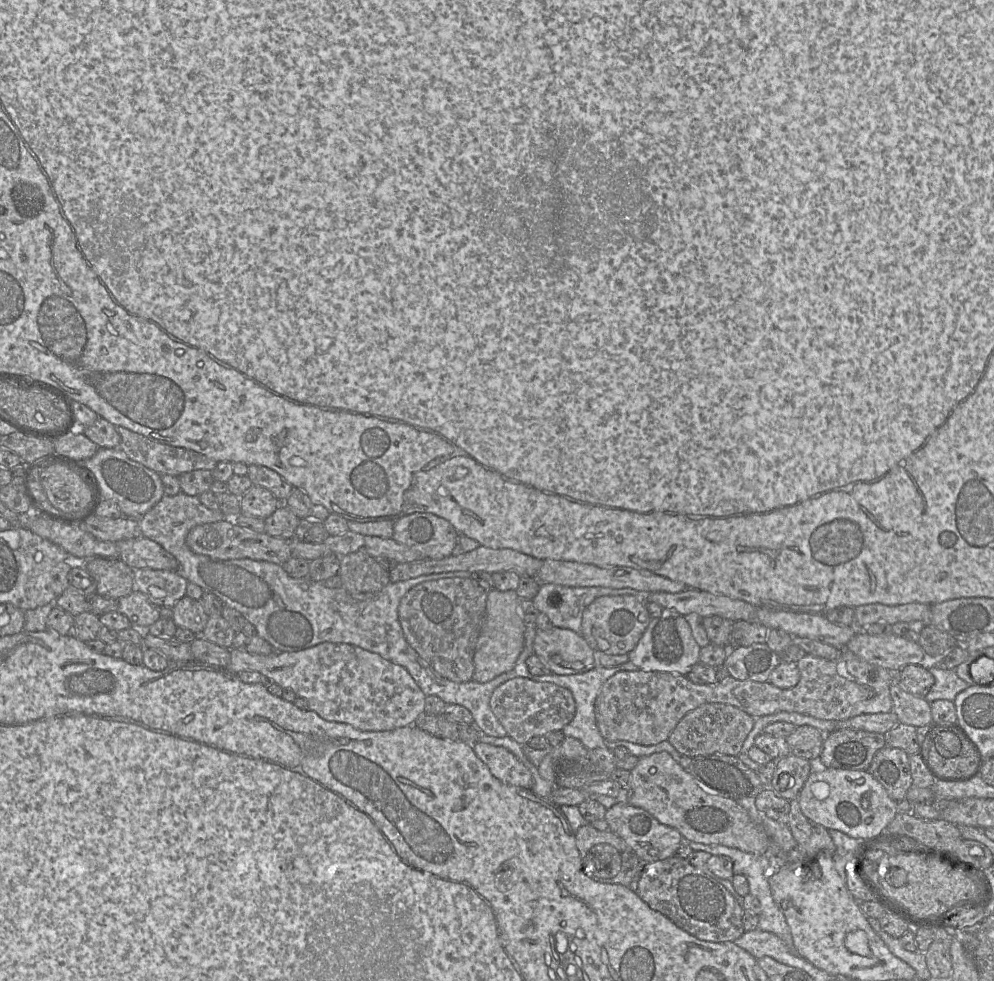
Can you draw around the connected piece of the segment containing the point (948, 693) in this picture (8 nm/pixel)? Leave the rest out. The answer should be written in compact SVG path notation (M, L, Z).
M927 660L927 668L934 676L935 682L925 700L932 703L936 700L954 701L955 697L969 685L960 679L955 670L943 670L935 667L932 660Z

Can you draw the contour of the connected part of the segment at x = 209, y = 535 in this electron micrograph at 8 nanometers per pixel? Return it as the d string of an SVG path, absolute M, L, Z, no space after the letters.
M226 519L194 527L186 537L186 544L194 553L214 559L248 558L283 565L292 556L291 540L245 529L238 526L234 519Z

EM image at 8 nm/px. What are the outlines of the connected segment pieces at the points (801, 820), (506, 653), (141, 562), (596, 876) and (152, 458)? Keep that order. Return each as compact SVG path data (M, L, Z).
M798 797L790 801L787 825L801 852L801 860L811 860L818 853L835 854L836 846L829 831L803 815Z
M492 590L487 595L485 620L479 634L473 657L473 680L486 683L512 670L524 648L526 624L519 615L521 599L516 591Z
M141 536L116 542L119 558L132 569L177 571L177 560L156 542Z
M585 824L574 832L574 837L584 874L600 883L620 884L631 889L635 886L645 862L619 836Z
M122 426L115 427L121 436L118 449L158 474L179 477L198 469L213 471L218 463L194 450L152 440Z

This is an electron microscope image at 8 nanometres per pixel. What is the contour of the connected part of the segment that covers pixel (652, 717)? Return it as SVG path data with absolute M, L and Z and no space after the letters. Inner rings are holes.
M841 649L840 656L835 660L827 660L820 657L815 657L810 654L805 654L798 662L797 667L800 671L800 680L792 688L789 689L781 689L774 685L772 685L769 682L754 682L754 681L740 681L736 680L731 676L726 676L725 678L720 678L715 683L712 684L695 684L692 681L690 681L687 676L681 675L681 674L673 674L669 672L659 672L659 671L643 671L643 670L636 670L636 671L619 671L615 673L613 676L611 676L609 679L607 679L604 684L602 685L596 700L595 700L595 718L597 722L597 726L599 728L599 731L606 742L614 742L618 740L628 741L634 744L649 746L658 744L660 742L666 741L671 734L671 732L674 730L678 722L690 711L694 710L695 708L707 704L707 703L722 703L722 704L728 704L732 705L736 708L739 708L740 710L744 711L748 715L752 716L753 718L759 718L763 716L773 715L777 712L796 712L808 716L812 716L817 719L822 720L834 720L834 721L842 721L847 720L852 717L861 715L861 714L875 714L875 713L889 713L893 710L893 704L892 699L890 695L890 686L891 681L894 676L893 673L890 671L879 667L872 665L863 659L857 657L853 653L851 653L847 649Z

